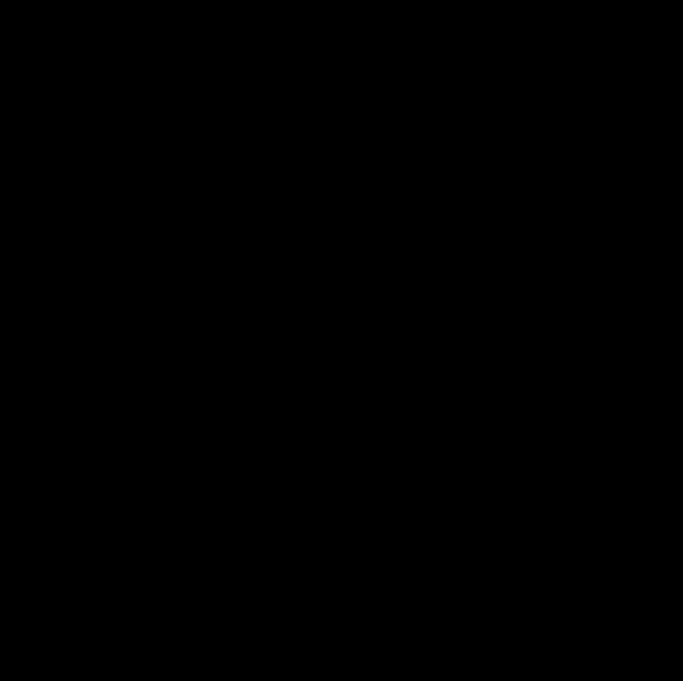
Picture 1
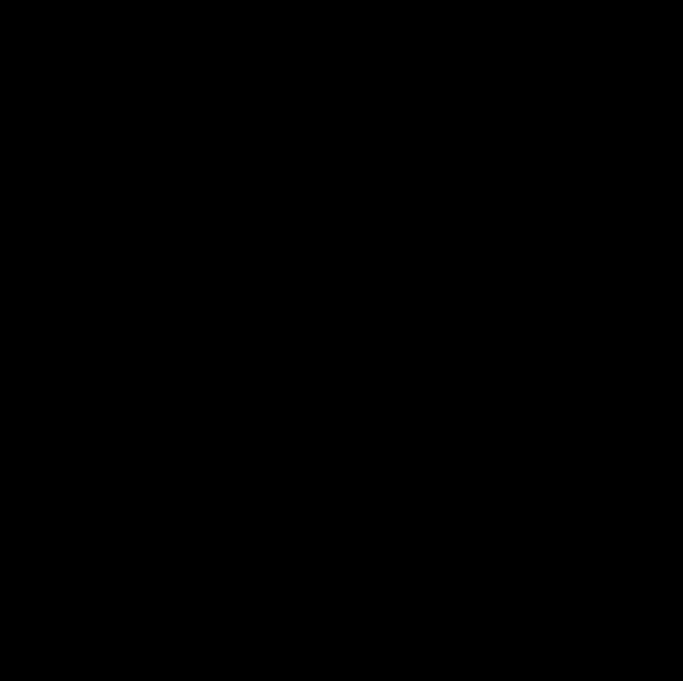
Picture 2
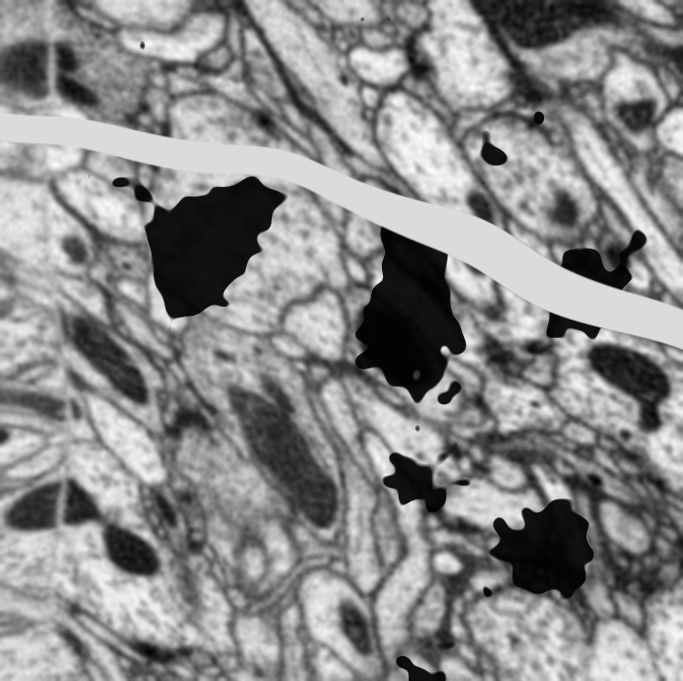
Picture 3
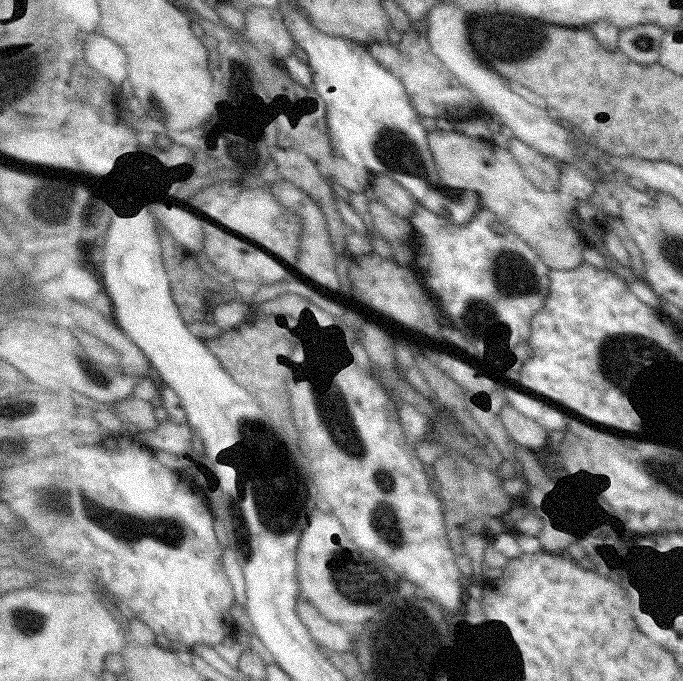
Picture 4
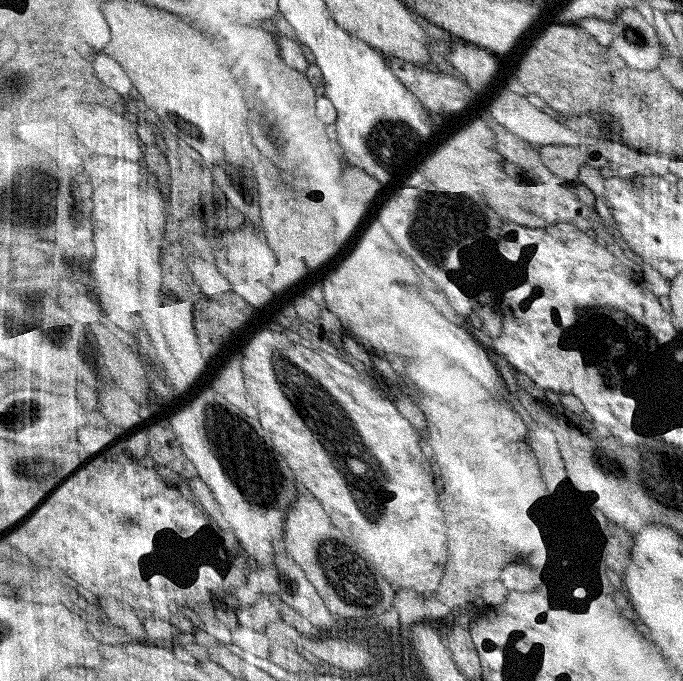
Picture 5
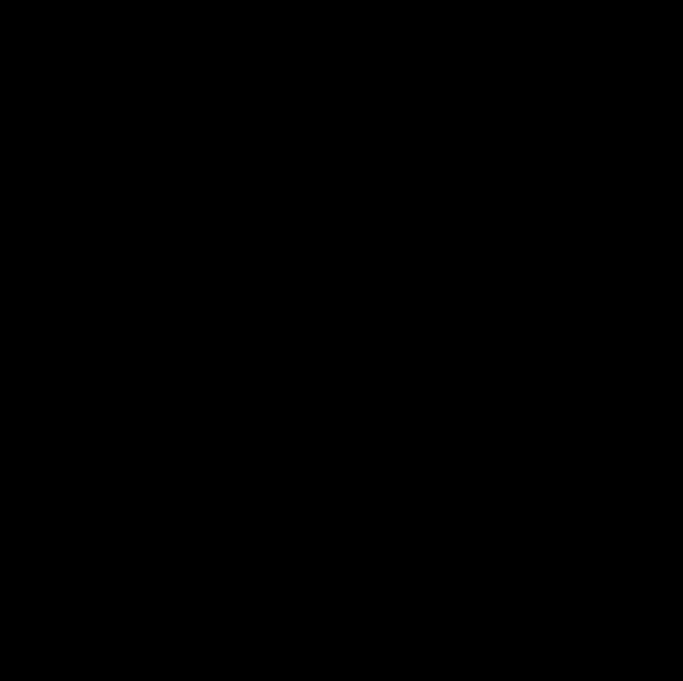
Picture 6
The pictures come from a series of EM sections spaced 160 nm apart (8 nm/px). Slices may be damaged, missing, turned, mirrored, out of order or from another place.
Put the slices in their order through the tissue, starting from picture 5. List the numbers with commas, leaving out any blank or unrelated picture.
5, 4, 3

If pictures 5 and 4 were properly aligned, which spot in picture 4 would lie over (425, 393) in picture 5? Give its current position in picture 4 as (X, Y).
(425, 381)

